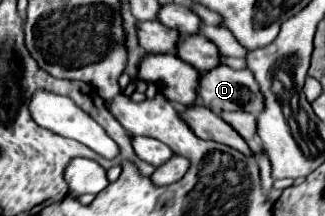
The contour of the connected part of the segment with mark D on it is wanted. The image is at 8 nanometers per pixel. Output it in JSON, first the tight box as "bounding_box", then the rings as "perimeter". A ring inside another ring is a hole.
{"bounding_box":[199,65,265,115],"perimeter":[[[221,65],[201,75],[199,103],[217,115],[225,111],[247,111],[259,115],[265,107],[265,97],[249,69],[235,71]]]}

